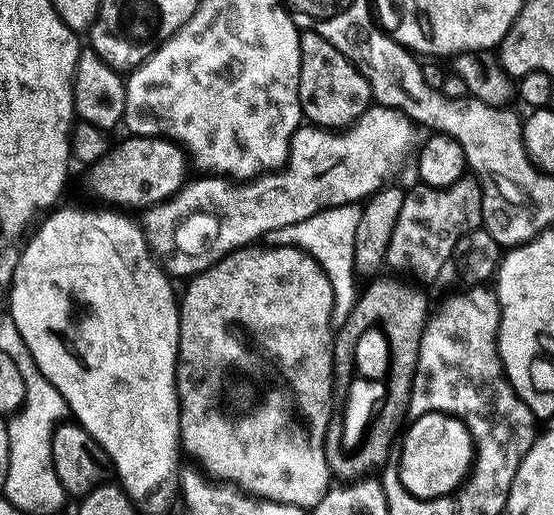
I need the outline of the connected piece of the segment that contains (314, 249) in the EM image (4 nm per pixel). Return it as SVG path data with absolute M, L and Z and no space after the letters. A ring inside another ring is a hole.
M355 202L331 206L318 211L314 216L284 228L272 230L266 238L272 246L294 246L309 254L322 268L330 280L332 289L332 324L339 328L350 316L352 305L357 297L356 284L358 275L354 268L354 232L358 229L360 206Z

